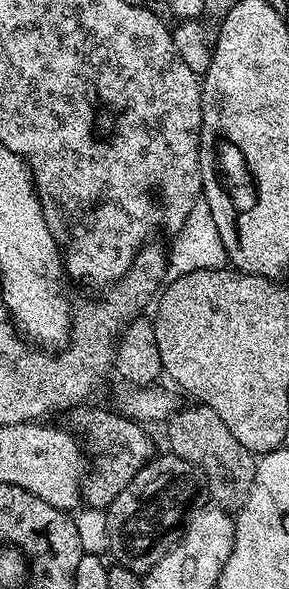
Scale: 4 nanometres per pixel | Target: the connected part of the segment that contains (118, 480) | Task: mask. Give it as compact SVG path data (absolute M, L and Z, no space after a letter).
M78 407L71 413L74 425L72 428L83 438L83 445L91 462L91 468L81 482L81 496L86 506L89 504L93 509L105 511L117 498L119 491L123 491L123 487L127 487L127 483L131 483L131 479L139 475L142 467L154 456L155 450L152 439L132 417L120 412L108 413L105 409L89 408Z

